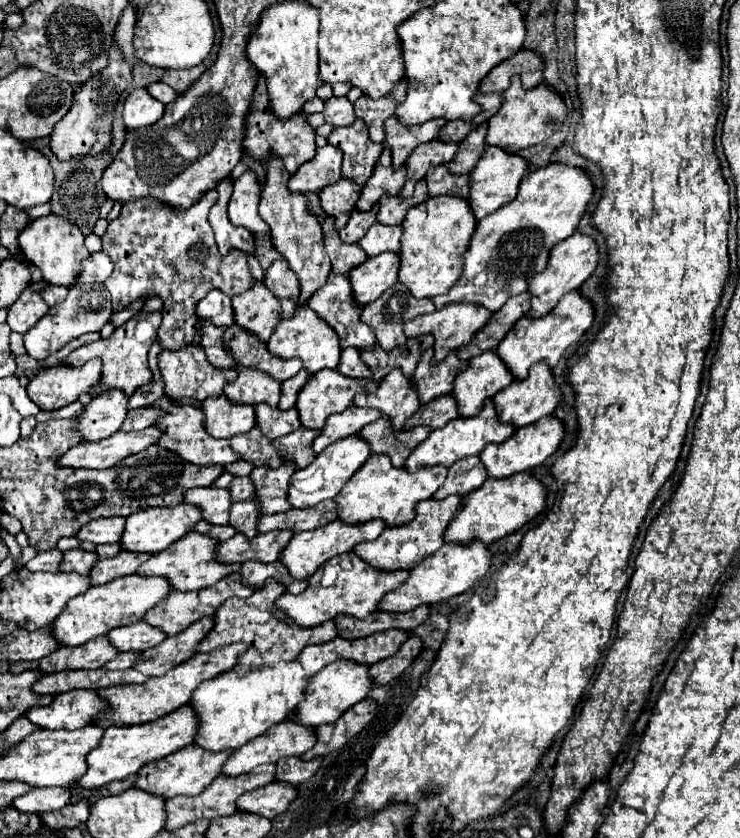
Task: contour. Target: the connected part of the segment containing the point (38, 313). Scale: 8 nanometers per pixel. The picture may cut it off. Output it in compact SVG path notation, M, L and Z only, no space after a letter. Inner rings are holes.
M26 287L8 311L8 325L12 331L24 335L40 317L46 315L46 311L48 305L44 303L44 299L34 289Z

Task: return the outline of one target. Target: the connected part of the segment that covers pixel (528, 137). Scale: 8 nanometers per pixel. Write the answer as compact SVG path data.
M512 77L512 83L502 93L502 99L504 99L502 107L488 121L486 143L508 149L510 153L518 153L520 149L526 149L550 139L568 121L568 107L564 97L548 83L540 83L534 89L524 89L520 85L520 77Z

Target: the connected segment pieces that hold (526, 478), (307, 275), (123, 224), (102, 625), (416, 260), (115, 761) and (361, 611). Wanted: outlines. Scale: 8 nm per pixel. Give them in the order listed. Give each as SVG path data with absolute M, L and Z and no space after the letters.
M516 473L516 477L506 477L504 481L488 479L480 489L464 495L462 507L450 521L444 539L454 543L470 543L474 539L492 543L502 539L542 513L546 507L546 495L546 487L532 473Z
M268 157L268 161L264 161L264 167L266 167L266 181L262 189L260 217L270 227L274 247L280 249L290 269L300 279L300 289L302 289L300 305L304 305L308 297L326 283L326 277L330 273L330 261L328 261L328 253L324 253L324 237L320 233L320 221L314 213L310 213L308 197L304 193L292 193L288 189L290 175L286 173L280 157Z
M210 189L188 209L174 209L154 197L130 201L122 205L120 217L110 221L102 237L102 251L114 261L114 271L104 281L112 295L114 311L122 311L142 295L164 299L158 333L162 349L180 349L192 343L196 333L196 305L210 289L220 289L232 297L252 285L246 255L232 251L224 257L216 249L214 233L208 223L208 209L216 199L216 189Z
M132 573L128 577L118 577L100 587L90 587L84 595L76 595L74 599L70 599L66 609L52 623L52 633L60 645L70 645L70 647L84 645L86 641L106 635L116 627L142 621L144 613L156 607L156 603L162 601L170 591L172 585L168 585L168 579L162 577L144 577L138 573Z
M428 197L424 203L412 207L402 223L404 235L398 281L406 285L414 297L432 299L448 293L462 275L464 253L468 251L476 223L478 221L472 213L472 207L460 197Z
M184 705L176 709L176 713L168 713L168 717L160 717L152 723L140 723L140 725L128 725L128 727L108 727L104 731L104 737L96 749L88 755L88 771L78 781L84 789L98 789L104 785L110 785L112 781L126 779L128 775L138 773L146 763L162 759L170 753L176 753L178 749L190 745L196 737L196 729L200 721L196 719L192 705Z
M354 551L346 553L344 557L332 557L312 575L308 577L308 587L300 595L284 593L276 605L282 609L288 617L294 619L300 627L316 627L340 613L352 615L352 617L366 617L372 611L378 611L378 605L382 597L388 591L394 591L408 579L410 571L398 569L396 573L384 573L380 569L372 569L364 559L356 557Z

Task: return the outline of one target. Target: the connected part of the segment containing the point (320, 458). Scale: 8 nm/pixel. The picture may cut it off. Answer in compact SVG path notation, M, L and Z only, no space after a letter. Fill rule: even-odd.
M352 435L352 437L344 437L332 445L328 445L320 455L316 455L316 459L304 467L298 469L292 477L290 477L290 487L288 487L288 499L292 503L292 507L296 509L306 509L306 507L314 507L320 501L326 499L334 499L340 489L344 487L344 483L366 463L366 459L370 457L368 453L368 443L360 437L360 435Z

